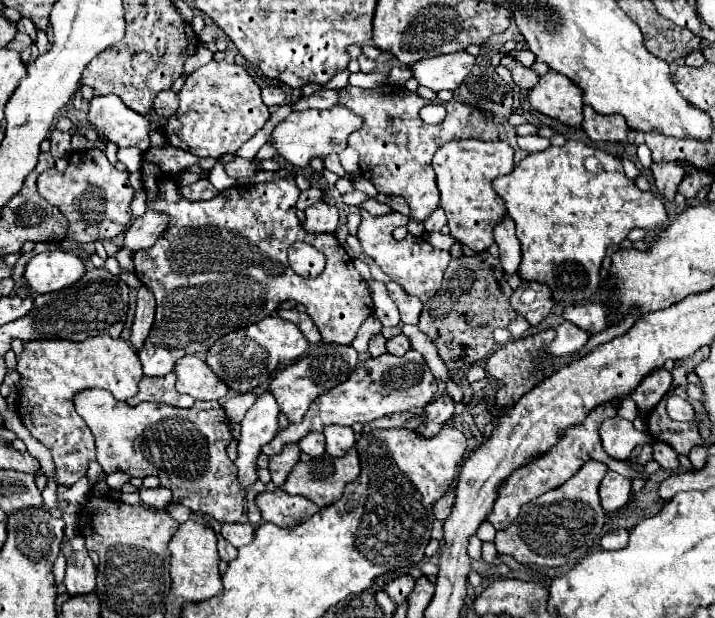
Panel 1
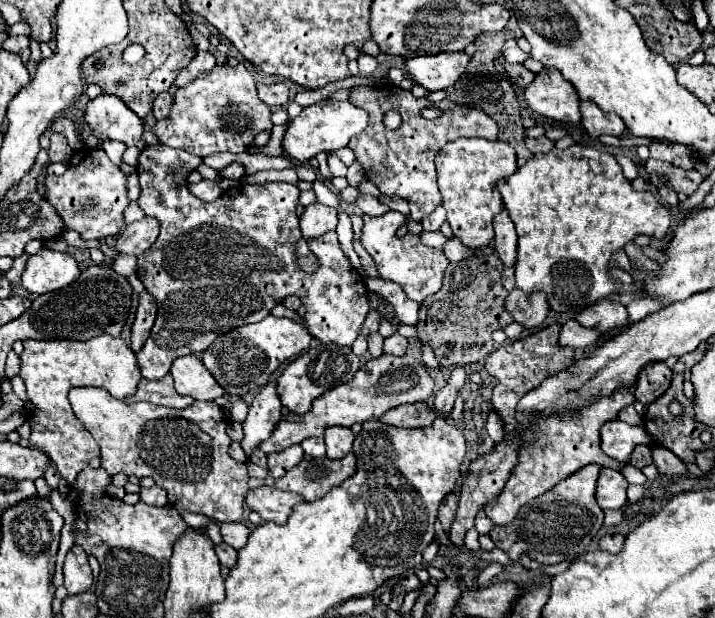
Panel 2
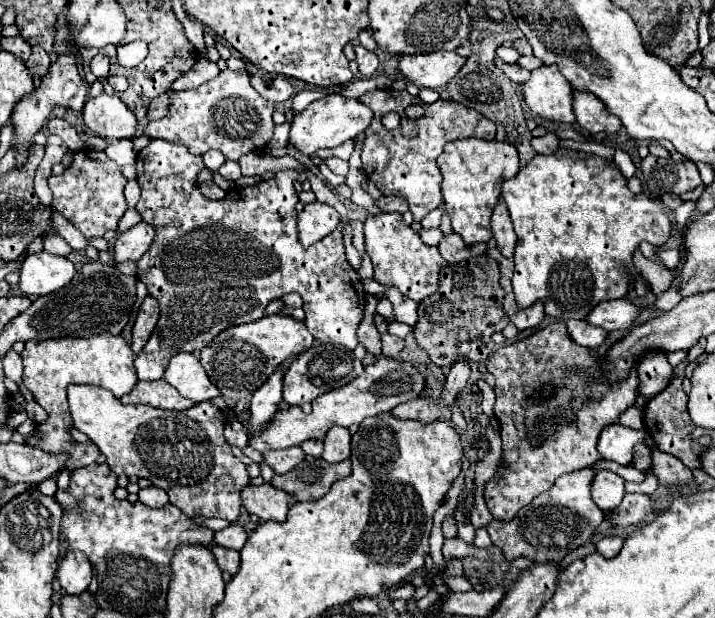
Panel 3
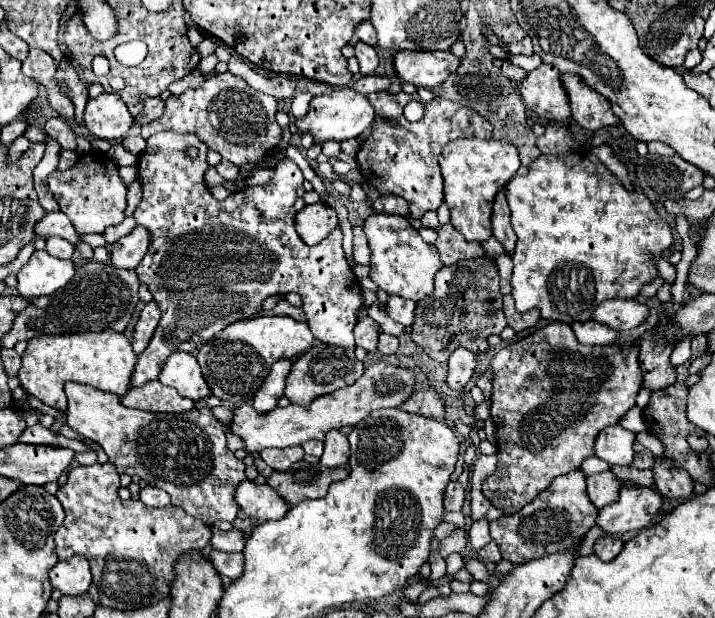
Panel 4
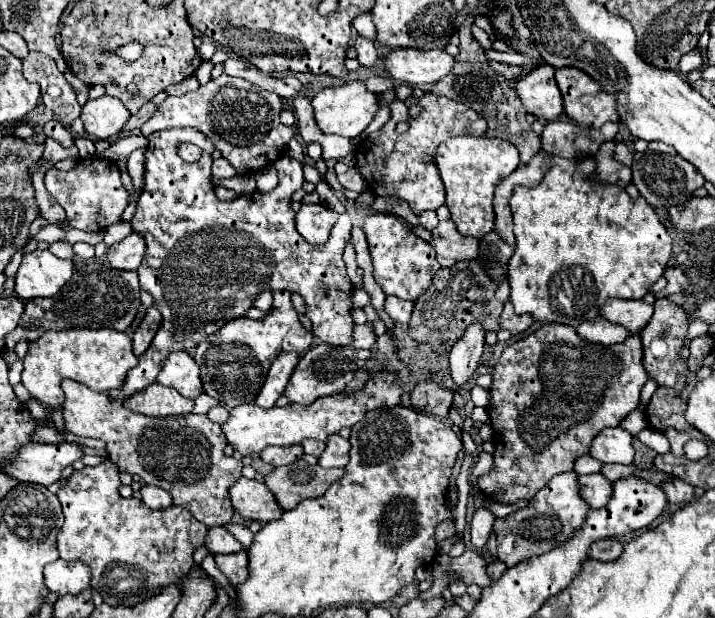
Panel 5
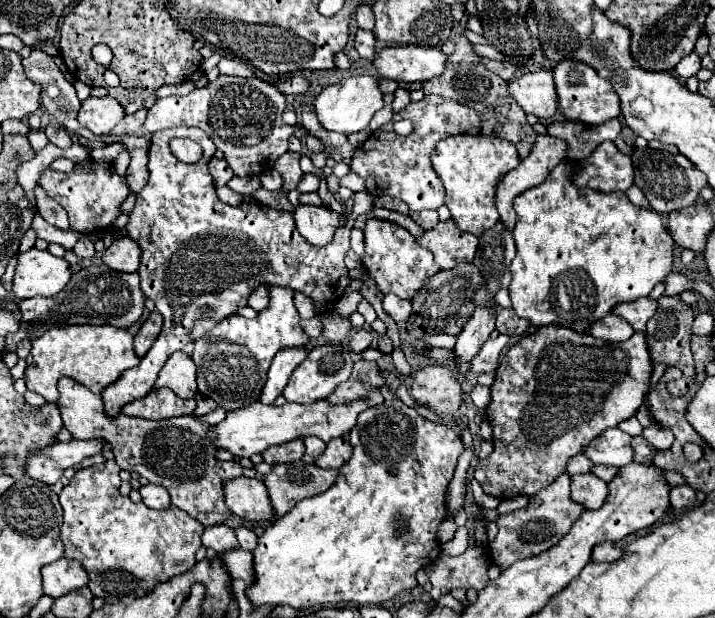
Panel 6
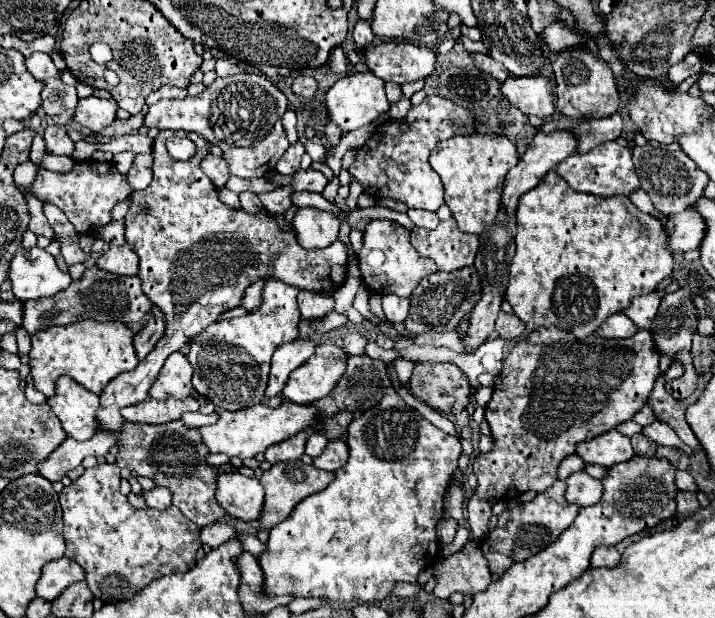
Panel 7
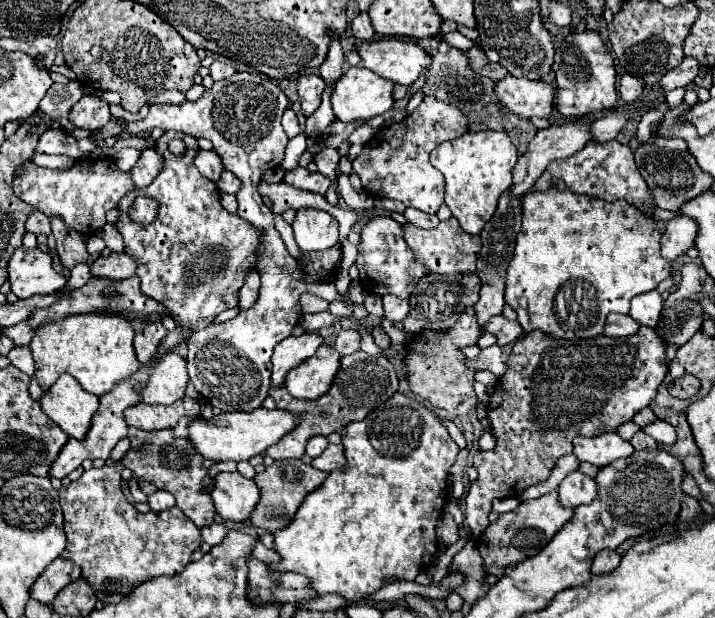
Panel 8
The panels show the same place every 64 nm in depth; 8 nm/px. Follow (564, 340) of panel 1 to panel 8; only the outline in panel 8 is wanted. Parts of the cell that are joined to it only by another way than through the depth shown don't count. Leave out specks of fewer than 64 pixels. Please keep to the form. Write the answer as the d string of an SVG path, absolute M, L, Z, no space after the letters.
M608 314L606 326L604 326L604 336L632 336L640 326L636 324L636 320L632 320L632 316L626 314Z

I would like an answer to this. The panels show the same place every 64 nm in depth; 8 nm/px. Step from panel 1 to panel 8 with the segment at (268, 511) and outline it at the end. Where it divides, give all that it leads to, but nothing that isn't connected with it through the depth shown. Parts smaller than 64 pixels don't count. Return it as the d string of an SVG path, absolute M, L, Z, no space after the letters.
M220 472L210 496L222 520L244 522L250 518L260 498L260 490L254 480L244 478L240 472Z

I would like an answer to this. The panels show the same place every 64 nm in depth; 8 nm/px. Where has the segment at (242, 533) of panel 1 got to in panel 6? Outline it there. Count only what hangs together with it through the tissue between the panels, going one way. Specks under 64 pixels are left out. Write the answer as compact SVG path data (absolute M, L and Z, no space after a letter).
M218 524L218 526L204 528L202 544L206 548L212 548L214 552L228 552L228 550L238 548L238 540L236 540L234 528L230 528L228 524Z

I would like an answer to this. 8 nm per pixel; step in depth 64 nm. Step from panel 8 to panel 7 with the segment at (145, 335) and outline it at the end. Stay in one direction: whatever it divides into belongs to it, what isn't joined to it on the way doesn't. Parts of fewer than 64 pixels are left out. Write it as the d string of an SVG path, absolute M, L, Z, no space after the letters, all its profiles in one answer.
M158 318L148 320L148 324L134 336L134 348L138 360L144 360L152 352L152 348L162 338L162 334L164 334L164 322Z

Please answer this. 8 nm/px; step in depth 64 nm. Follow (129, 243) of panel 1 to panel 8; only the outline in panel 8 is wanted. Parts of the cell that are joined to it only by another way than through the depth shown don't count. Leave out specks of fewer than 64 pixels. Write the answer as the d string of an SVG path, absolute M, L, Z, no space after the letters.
M110 254L110 256L100 256L94 260L90 266L92 274L98 278L108 278L108 280L124 280L136 274L136 262L132 256L124 254Z

